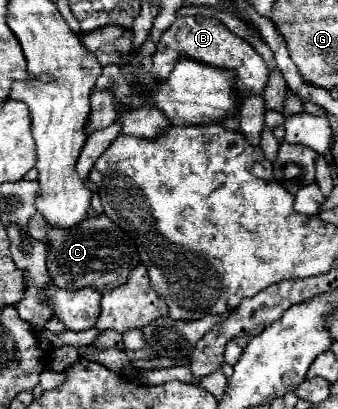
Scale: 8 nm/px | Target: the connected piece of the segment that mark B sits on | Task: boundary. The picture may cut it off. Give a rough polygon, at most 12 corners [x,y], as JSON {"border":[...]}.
{"border":[[178,18],[152,56],[168,80],[176,56],[236,72],[236,94],[264,94],[262,56],[216,18]]}

